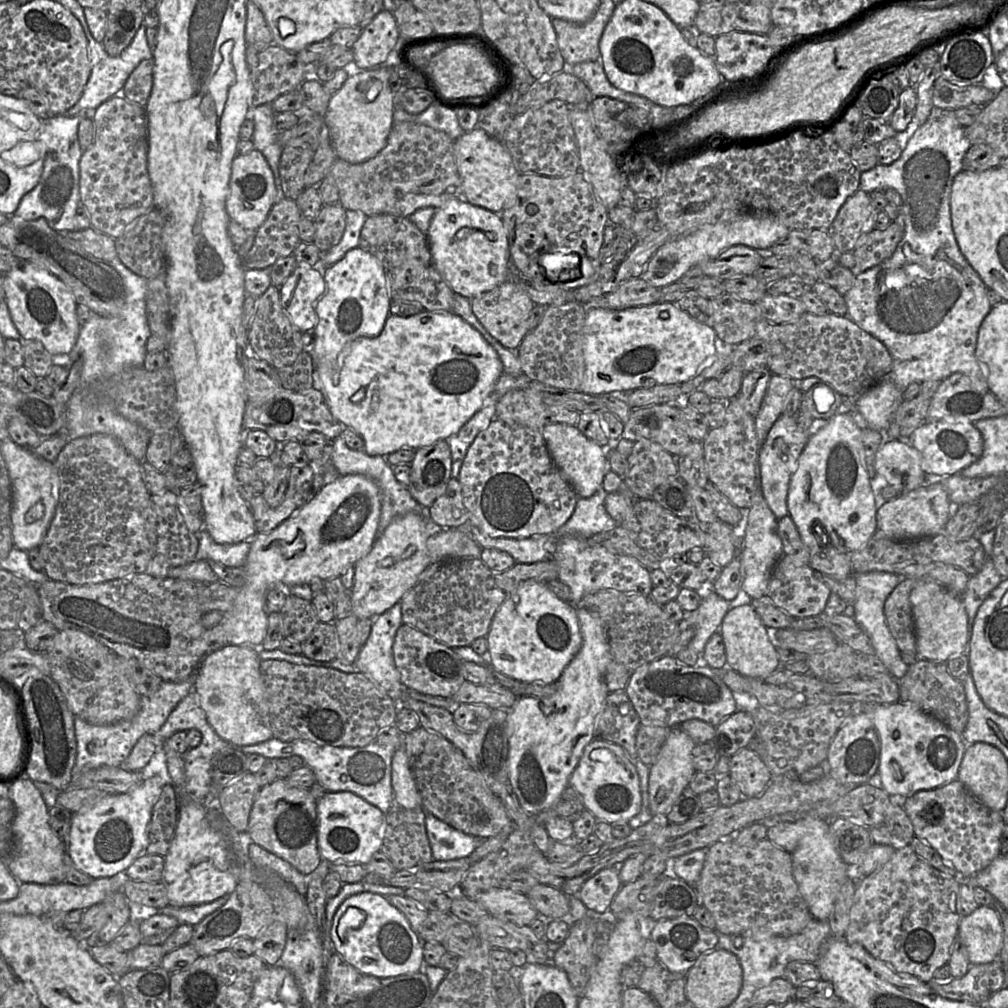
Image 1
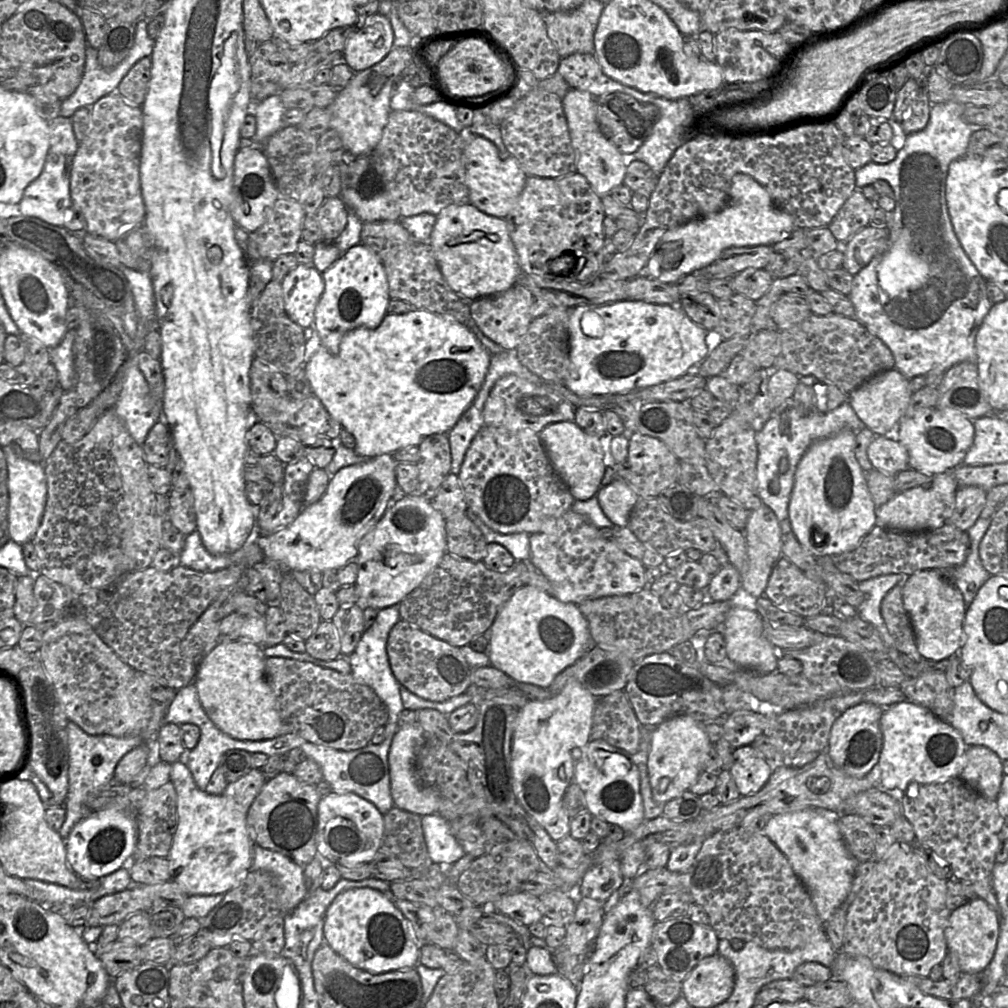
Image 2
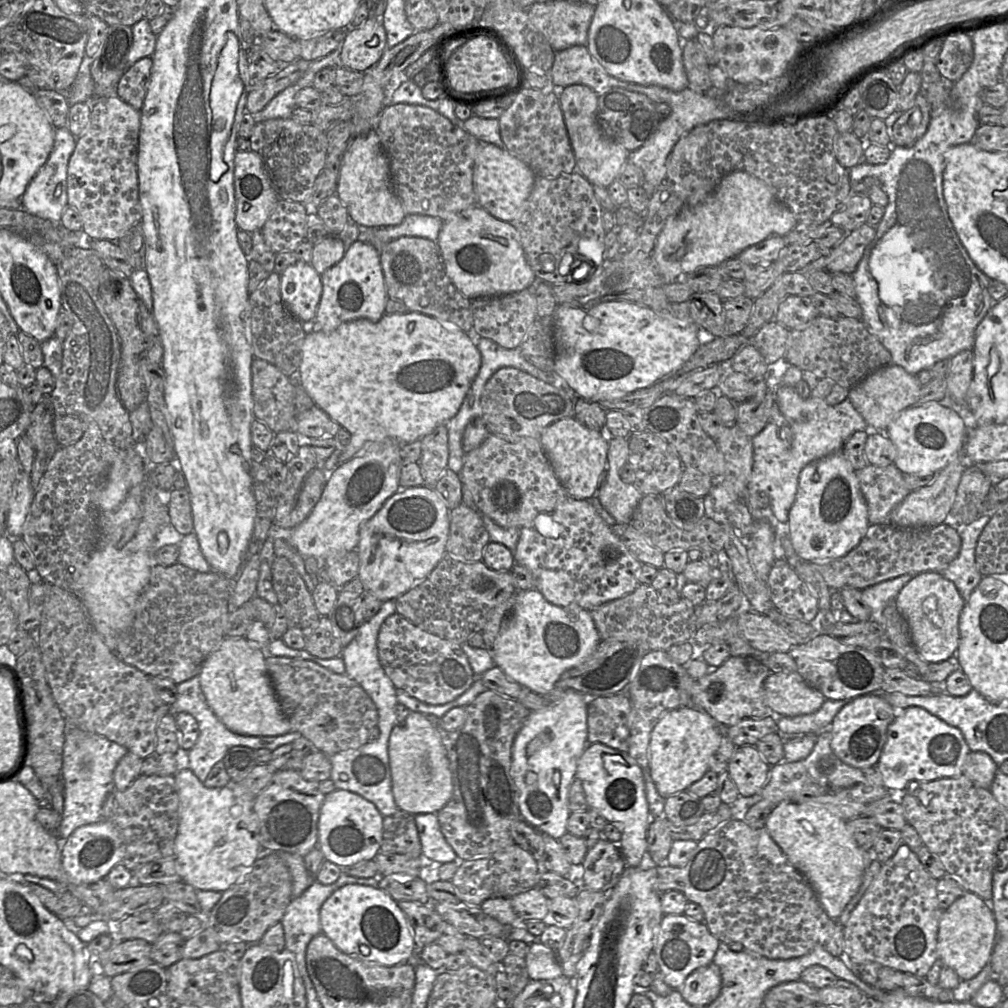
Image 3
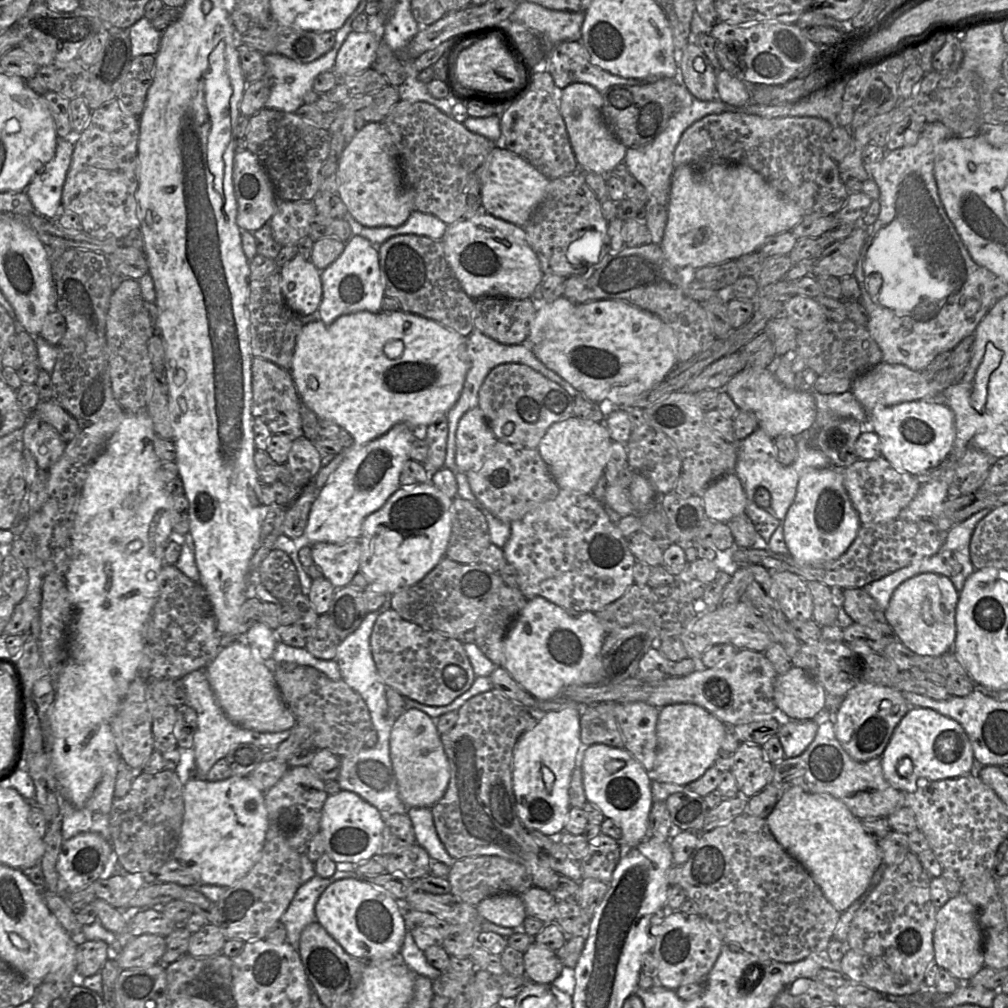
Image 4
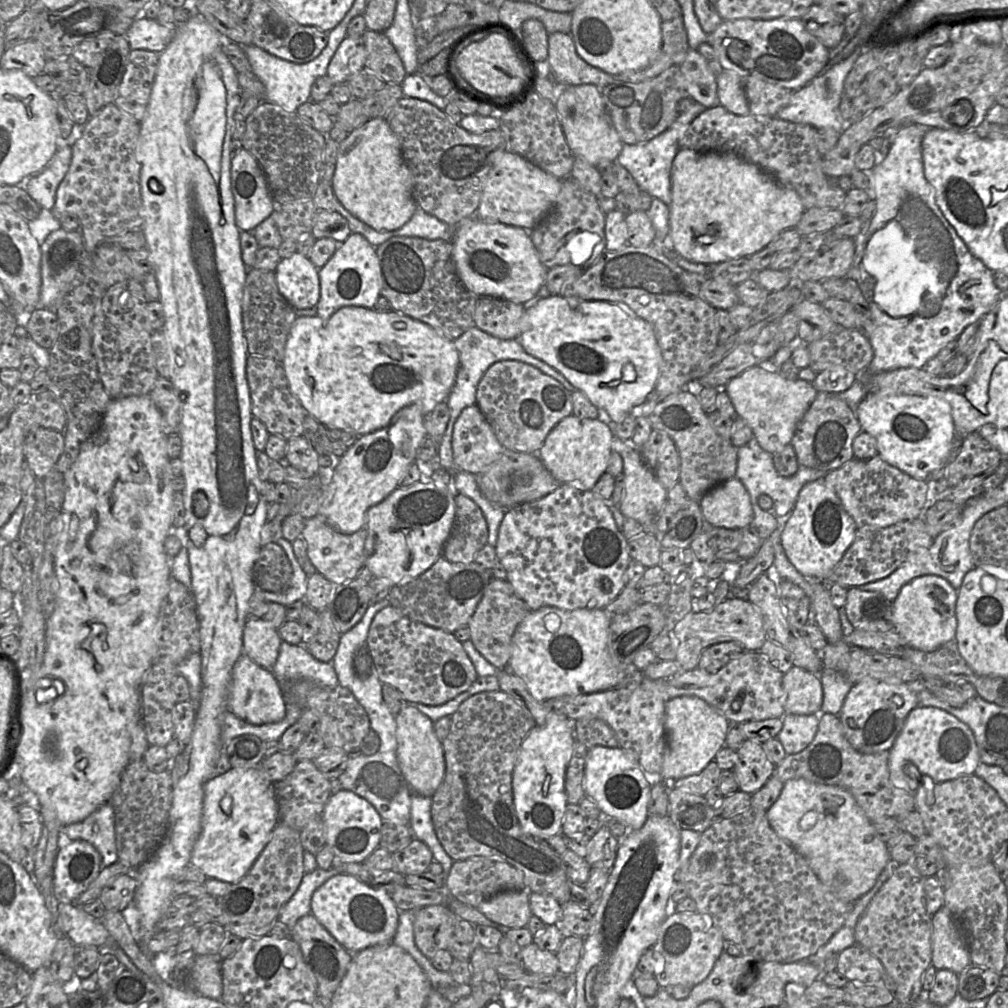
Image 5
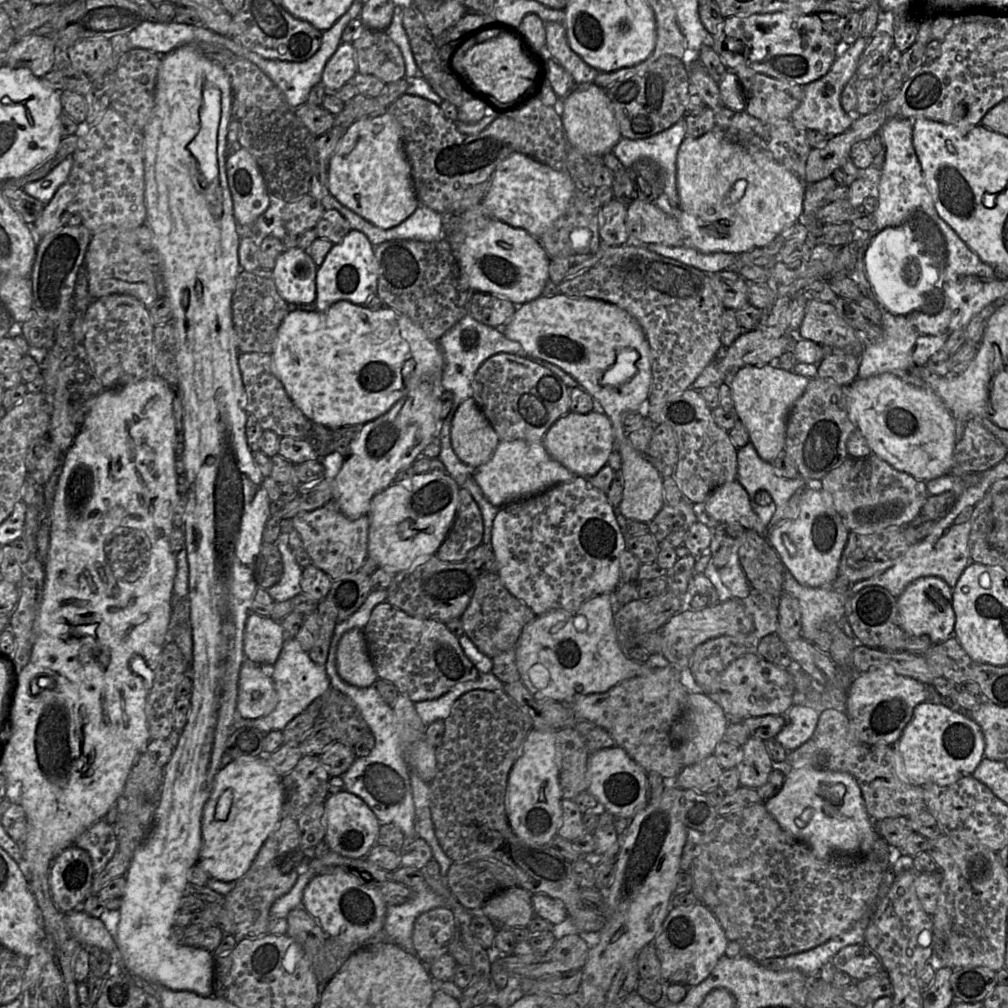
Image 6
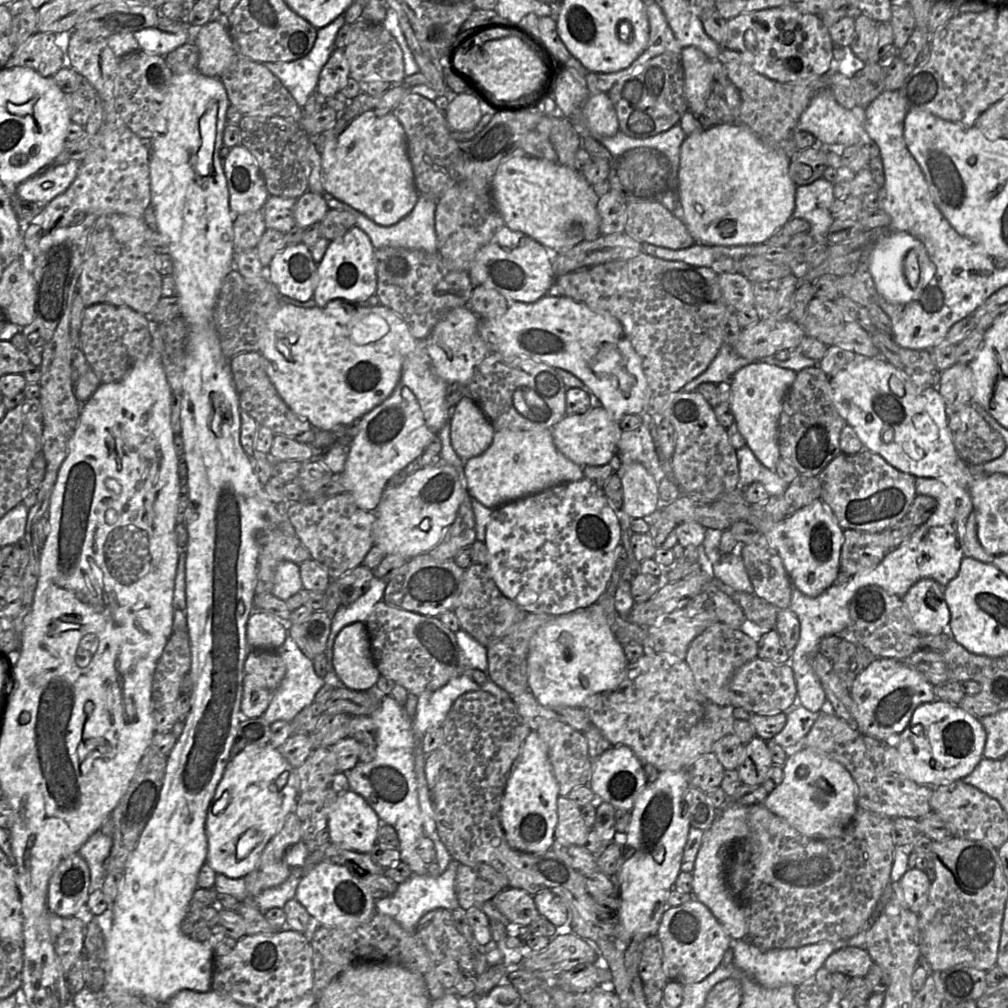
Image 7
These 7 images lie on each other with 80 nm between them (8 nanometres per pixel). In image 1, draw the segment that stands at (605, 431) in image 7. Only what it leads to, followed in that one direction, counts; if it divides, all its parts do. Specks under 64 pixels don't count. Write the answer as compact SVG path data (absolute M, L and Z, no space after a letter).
M551 423L543 427L541 435L551 458L563 476L570 483L578 497L591 497L601 486L609 469L605 458L605 447L588 439L576 425Z

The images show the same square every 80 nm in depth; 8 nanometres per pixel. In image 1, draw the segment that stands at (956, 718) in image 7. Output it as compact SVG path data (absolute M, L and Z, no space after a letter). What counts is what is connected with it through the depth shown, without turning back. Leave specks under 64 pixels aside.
M901 701L892 704L861 705L857 707L857 710L869 716L877 731L880 741L878 772L882 781L882 789L889 796L901 795L906 798L918 791L935 789L957 779L967 746L961 734L951 730L918 707Z

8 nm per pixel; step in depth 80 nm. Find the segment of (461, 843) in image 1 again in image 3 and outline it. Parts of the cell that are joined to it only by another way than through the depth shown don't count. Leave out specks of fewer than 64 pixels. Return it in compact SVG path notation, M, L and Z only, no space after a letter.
M436 813L417 814L414 819L424 859L441 864L461 861L442 834Z

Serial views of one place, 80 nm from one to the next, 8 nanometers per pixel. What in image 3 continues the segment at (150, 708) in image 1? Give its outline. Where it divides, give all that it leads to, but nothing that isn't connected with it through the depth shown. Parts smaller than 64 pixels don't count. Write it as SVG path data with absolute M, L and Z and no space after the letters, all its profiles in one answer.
M67 726L63 747L61 781L64 806L60 824L55 833L67 839L77 828L101 820L101 809L106 796L115 789L114 771L128 750L106 737Z

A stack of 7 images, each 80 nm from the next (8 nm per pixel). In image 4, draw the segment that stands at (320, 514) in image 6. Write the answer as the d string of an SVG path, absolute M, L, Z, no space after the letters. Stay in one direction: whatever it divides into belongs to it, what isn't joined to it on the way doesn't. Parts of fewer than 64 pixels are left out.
M360 538L341 544L319 542L311 545L314 564L336 589L349 585L359 571L361 551Z

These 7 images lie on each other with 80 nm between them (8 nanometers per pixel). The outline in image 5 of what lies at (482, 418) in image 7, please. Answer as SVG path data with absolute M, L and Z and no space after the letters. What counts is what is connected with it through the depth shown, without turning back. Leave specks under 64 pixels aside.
M476 404L461 411L452 434L453 460L459 470L478 474L496 461L504 450Z

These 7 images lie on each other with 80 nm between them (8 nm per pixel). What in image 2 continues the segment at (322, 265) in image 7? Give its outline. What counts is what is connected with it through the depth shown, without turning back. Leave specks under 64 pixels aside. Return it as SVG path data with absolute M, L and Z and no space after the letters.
M359 243L349 248L322 273L325 289L315 309L312 328L317 331L321 345L331 354L339 352L343 337L358 327L377 328L387 315L389 285L382 260Z

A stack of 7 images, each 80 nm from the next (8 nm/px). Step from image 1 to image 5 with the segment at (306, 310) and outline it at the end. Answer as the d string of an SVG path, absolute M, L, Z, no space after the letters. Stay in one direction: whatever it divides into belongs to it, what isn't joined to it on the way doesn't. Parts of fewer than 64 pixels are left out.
M294 253L280 260L276 270L279 292L295 309L317 306L320 299L319 269L309 257Z

